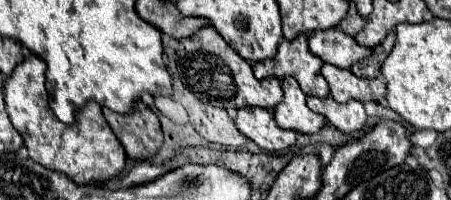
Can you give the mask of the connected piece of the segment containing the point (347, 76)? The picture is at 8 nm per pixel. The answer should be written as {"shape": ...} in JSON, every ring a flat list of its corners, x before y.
{"shape":[[323,64,321,74,329,84,331,98,339,102,347,102,347,100,379,102,381,98,385,98,387,92,385,82,381,78,357,78,355,74,351,74,351,70,337,68,333,64]]}

